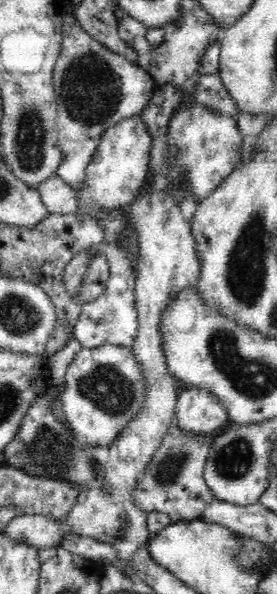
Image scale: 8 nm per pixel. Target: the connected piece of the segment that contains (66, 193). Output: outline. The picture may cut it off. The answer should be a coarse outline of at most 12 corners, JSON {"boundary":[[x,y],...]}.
{"boundary":[[59,176],[36,187],[50,214],[78,214],[76,190]]}

